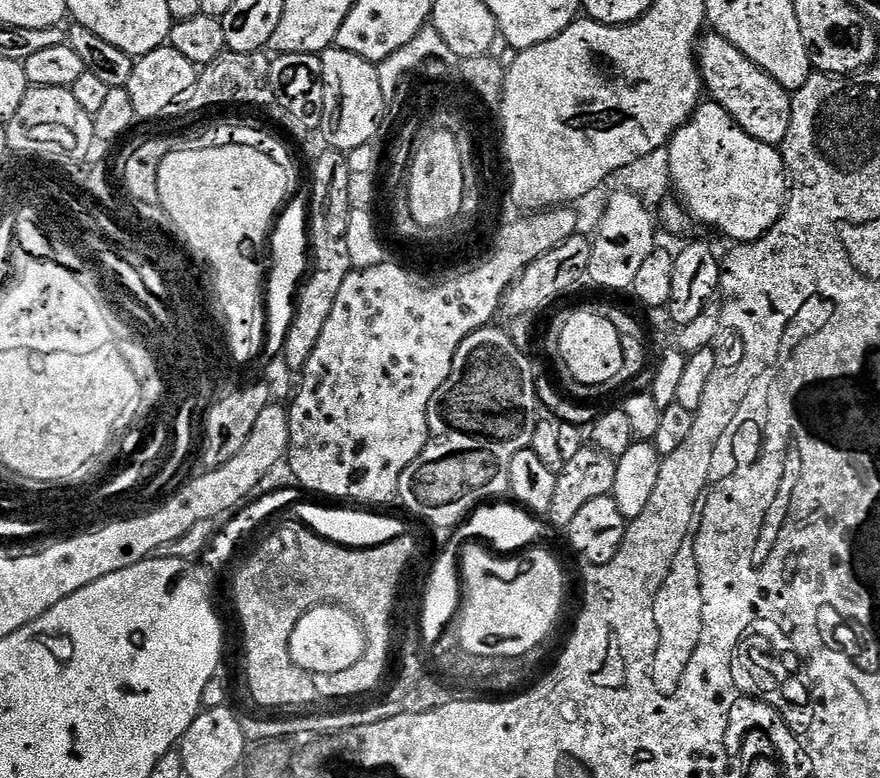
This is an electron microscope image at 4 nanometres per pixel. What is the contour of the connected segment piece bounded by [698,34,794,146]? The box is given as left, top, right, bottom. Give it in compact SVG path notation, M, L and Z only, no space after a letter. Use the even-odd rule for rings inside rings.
M709 34L698 48L700 79L707 95L733 117L738 127L762 143L780 146L794 128L790 92L770 74L763 72L724 36ZM709 92L709 94L708 94Z

